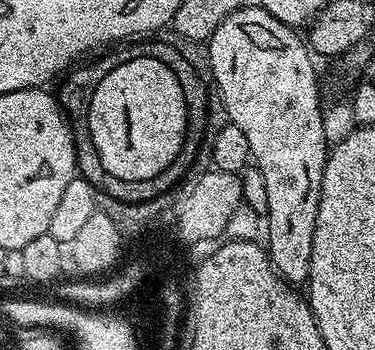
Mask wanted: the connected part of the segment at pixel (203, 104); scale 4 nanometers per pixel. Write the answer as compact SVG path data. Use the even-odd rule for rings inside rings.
M133 39L128 43L118 44L116 47L102 52L100 56L98 56L102 56L98 61L86 60L76 67L70 68L68 72L60 78L59 84L61 84L61 90L56 90L55 93L61 106L61 112L64 113L65 120L69 123L69 130L73 133L77 173L87 178L97 191L105 192L110 197L119 199L124 203L146 203L147 200L155 199L157 196L163 195L169 189L177 185L177 183L194 168L195 162L198 160L205 124L208 121L209 94L211 89L199 75L197 65L194 64L194 62L189 62L192 60L190 60L188 56L181 54L176 44L170 43L170 45L168 45L165 41L153 40L157 39ZM140 57L160 57L161 60L169 62L171 71L175 71L175 79L179 79L179 87L183 87L183 99L187 107L191 131L186 132L185 142L179 151L179 155L171 163L171 167L167 167L161 172L160 177L156 177L155 179L143 179L142 181L128 181L127 179L115 179L115 175L111 175L103 167L103 163L99 159L99 151L95 151L95 143L91 139L91 131L89 130L89 104L91 103L91 95L95 95L95 87L99 87L99 79L103 79L103 75L107 75L107 71L111 71L131 59L139 59Z

